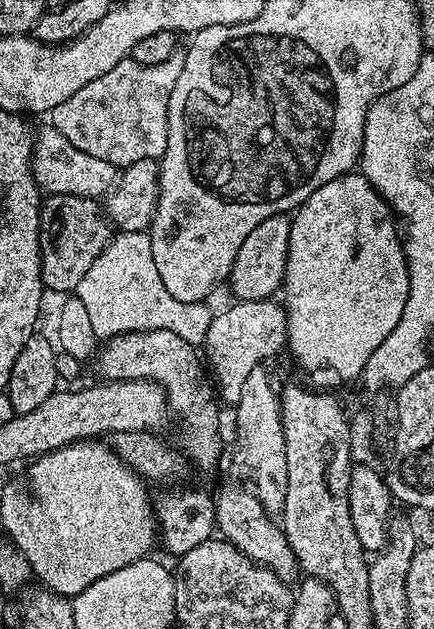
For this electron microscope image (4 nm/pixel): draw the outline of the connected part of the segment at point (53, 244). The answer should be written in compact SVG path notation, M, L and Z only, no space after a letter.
M47 194L39 203L39 251L44 287L70 295L78 291L85 272L113 237L113 226L104 207L94 198Z

